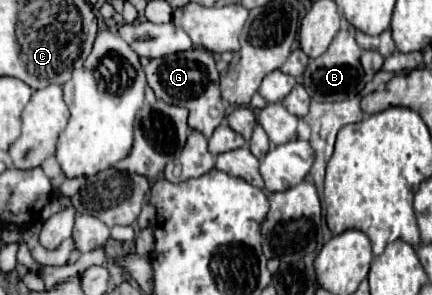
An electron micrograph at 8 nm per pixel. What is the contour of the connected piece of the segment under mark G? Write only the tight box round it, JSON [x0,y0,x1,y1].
[146,48,226,138]

